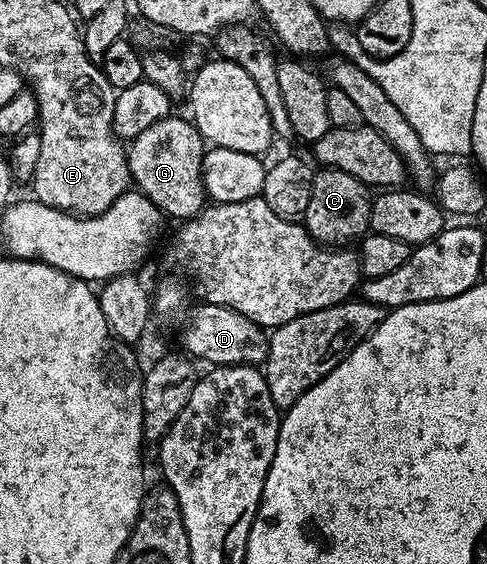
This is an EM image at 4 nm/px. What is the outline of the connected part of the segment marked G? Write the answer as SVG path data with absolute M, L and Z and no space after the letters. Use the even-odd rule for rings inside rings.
M170 114L131 139L127 151L128 172L140 193L169 218L187 220L196 217L206 204L201 166L206 141L189 119Z

